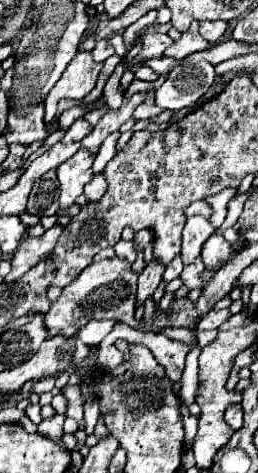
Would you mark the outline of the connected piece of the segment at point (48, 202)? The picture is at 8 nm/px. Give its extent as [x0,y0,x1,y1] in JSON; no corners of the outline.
[28,170,60,216]

